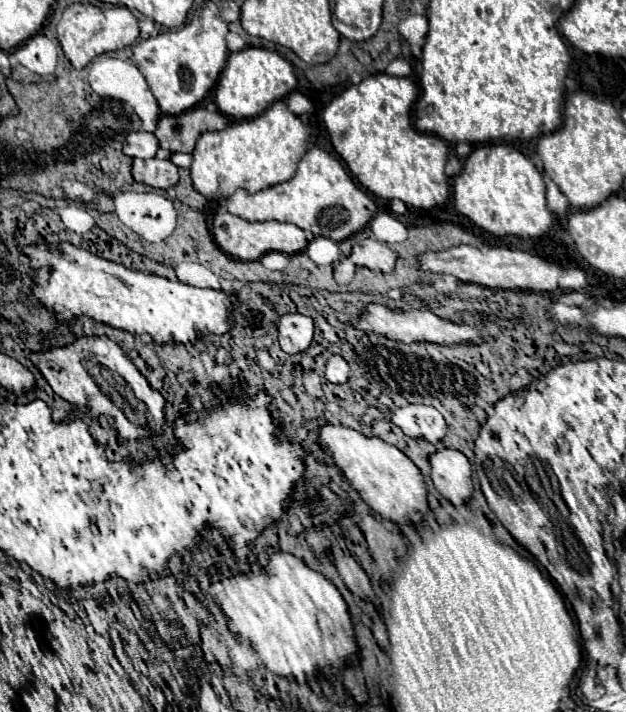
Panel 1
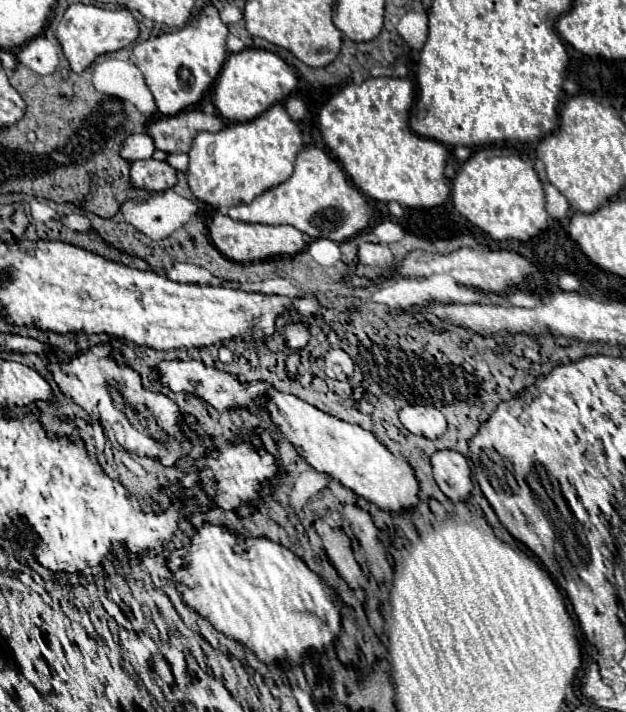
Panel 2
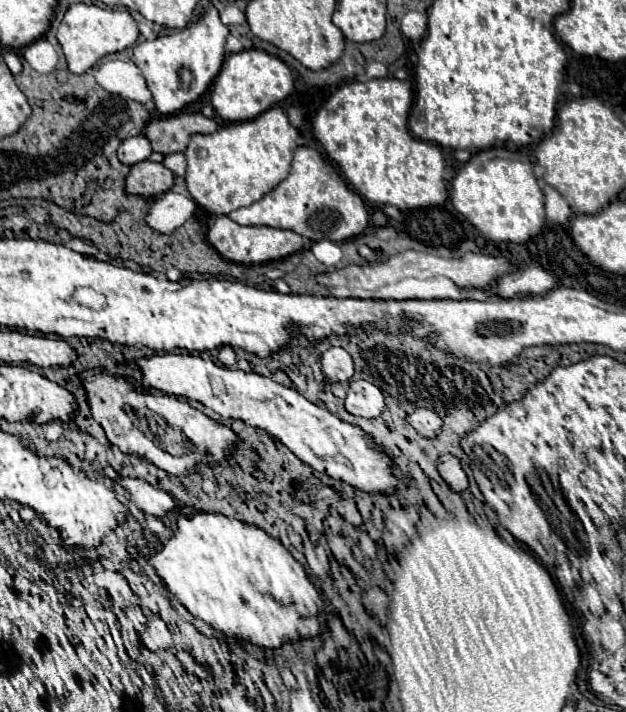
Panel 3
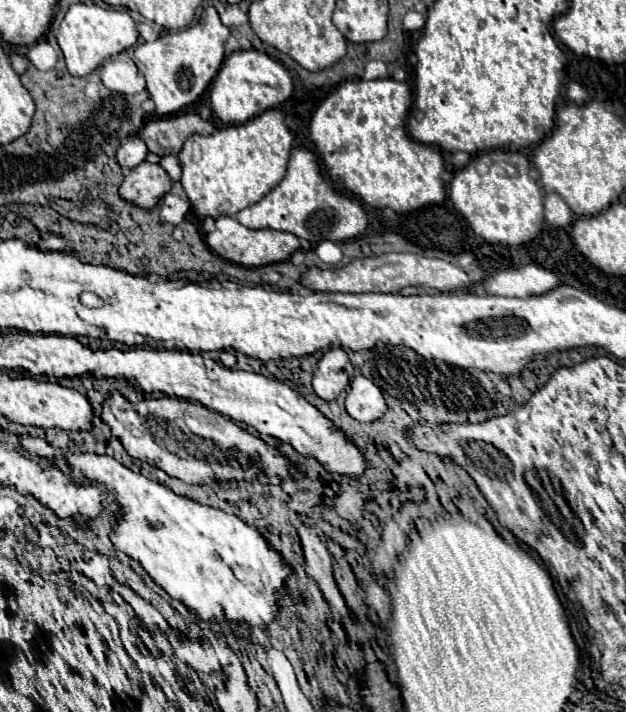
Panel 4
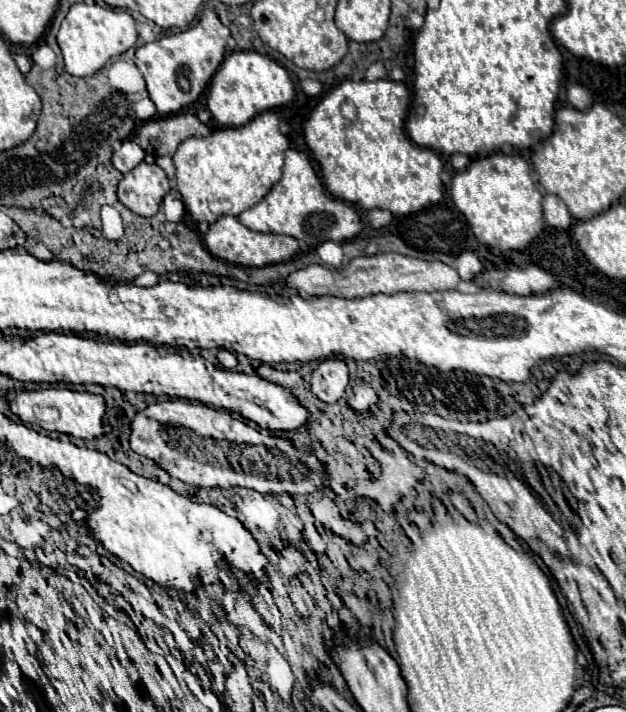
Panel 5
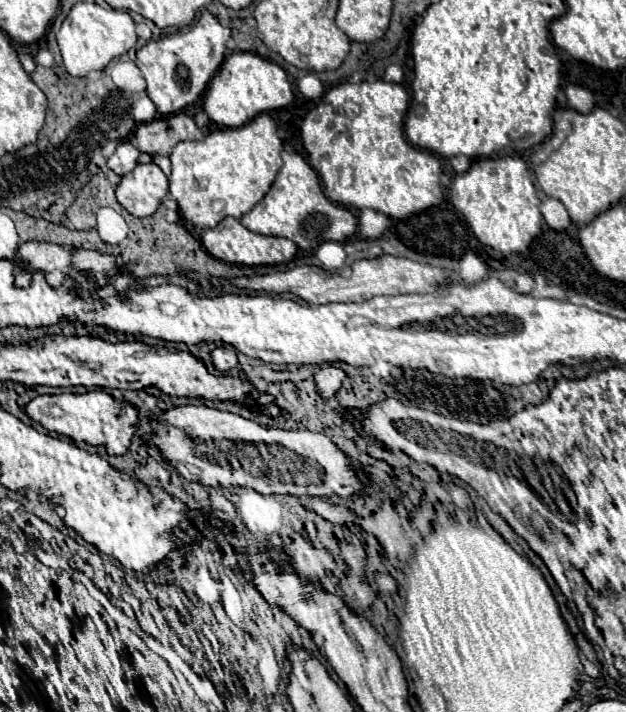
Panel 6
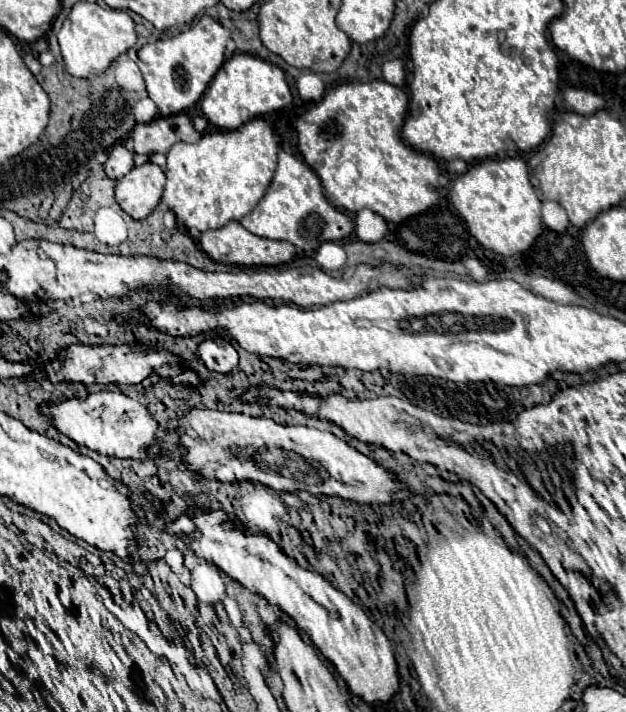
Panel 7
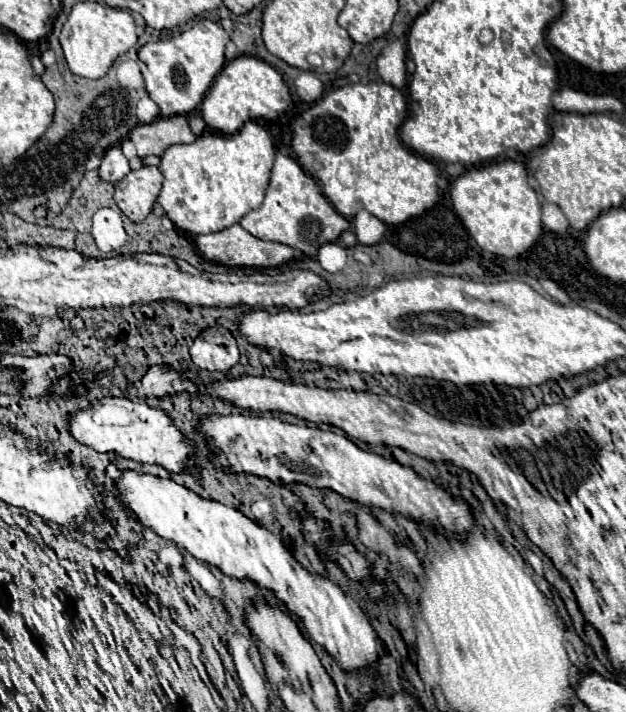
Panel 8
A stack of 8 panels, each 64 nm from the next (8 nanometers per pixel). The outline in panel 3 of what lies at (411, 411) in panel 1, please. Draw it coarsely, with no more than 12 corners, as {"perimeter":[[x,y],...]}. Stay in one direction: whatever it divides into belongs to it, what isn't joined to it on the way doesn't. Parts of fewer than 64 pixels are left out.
{"perimeter":[[430,408],[406,414],[406,422],[426,438],[436,438],[442,418]]}

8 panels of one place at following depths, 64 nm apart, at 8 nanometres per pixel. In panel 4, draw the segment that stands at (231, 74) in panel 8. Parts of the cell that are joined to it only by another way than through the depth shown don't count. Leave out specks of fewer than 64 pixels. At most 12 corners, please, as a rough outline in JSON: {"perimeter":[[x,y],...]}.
{"perimeter":[[232,52],[210,86],[224,124],[242,124],[292,96],[286,66]]}

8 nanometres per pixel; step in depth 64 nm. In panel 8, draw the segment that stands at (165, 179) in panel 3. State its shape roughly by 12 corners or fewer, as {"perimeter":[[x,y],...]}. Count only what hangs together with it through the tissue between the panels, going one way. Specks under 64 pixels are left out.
{"perimeter":[[156,166],[132,170],[114,200],[132,222],[156,204],[164,176]]}

